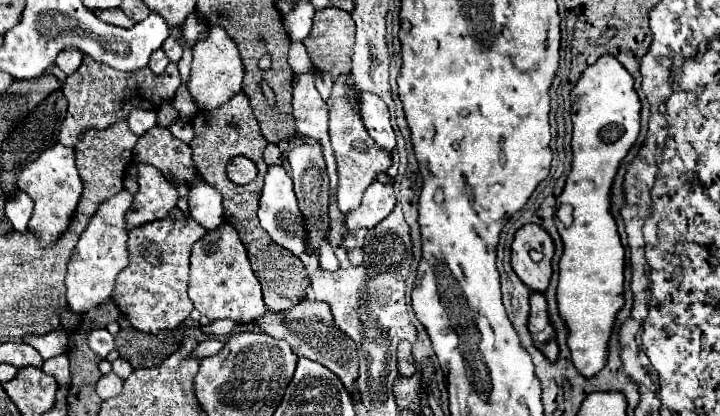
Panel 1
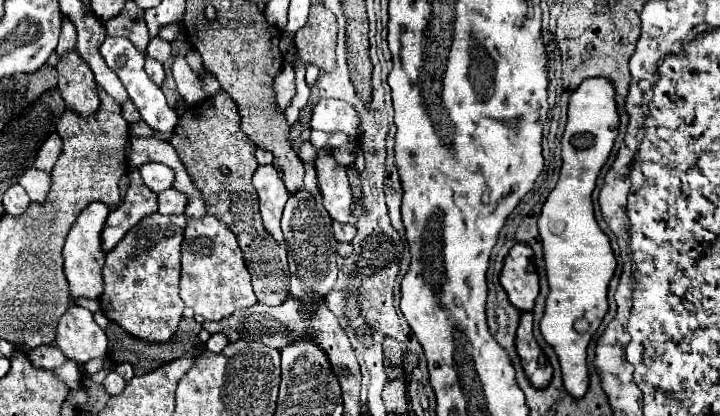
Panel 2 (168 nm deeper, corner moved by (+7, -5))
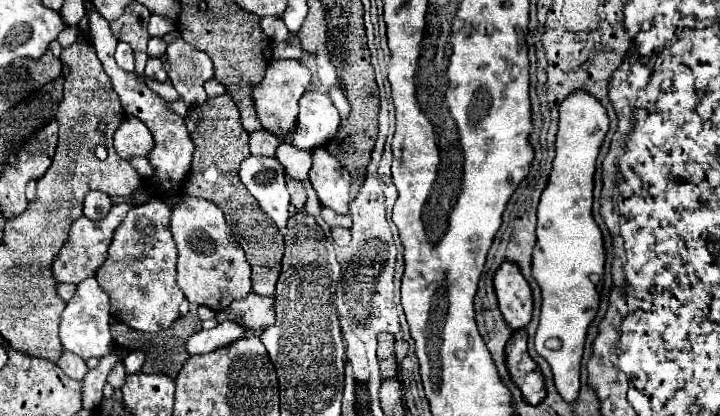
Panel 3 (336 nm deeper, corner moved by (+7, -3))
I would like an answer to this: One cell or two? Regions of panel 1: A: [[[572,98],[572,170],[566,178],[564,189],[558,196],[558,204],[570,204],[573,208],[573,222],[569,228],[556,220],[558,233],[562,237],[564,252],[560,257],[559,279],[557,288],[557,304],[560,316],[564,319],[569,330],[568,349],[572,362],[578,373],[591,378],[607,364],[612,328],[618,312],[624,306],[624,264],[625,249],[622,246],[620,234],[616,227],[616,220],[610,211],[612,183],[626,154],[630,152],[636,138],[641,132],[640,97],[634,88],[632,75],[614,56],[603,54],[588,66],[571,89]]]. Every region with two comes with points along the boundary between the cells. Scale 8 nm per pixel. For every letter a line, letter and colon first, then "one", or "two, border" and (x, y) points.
A: one

